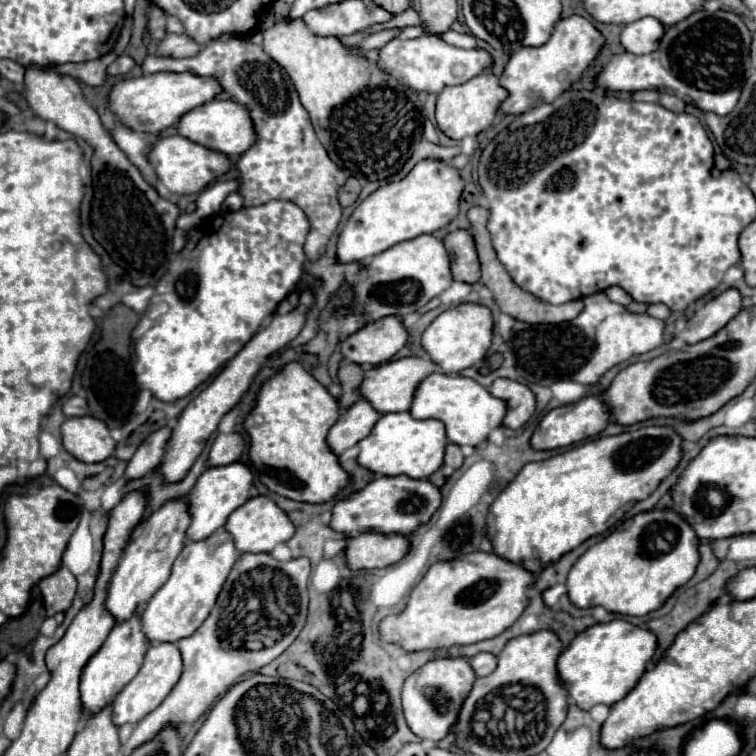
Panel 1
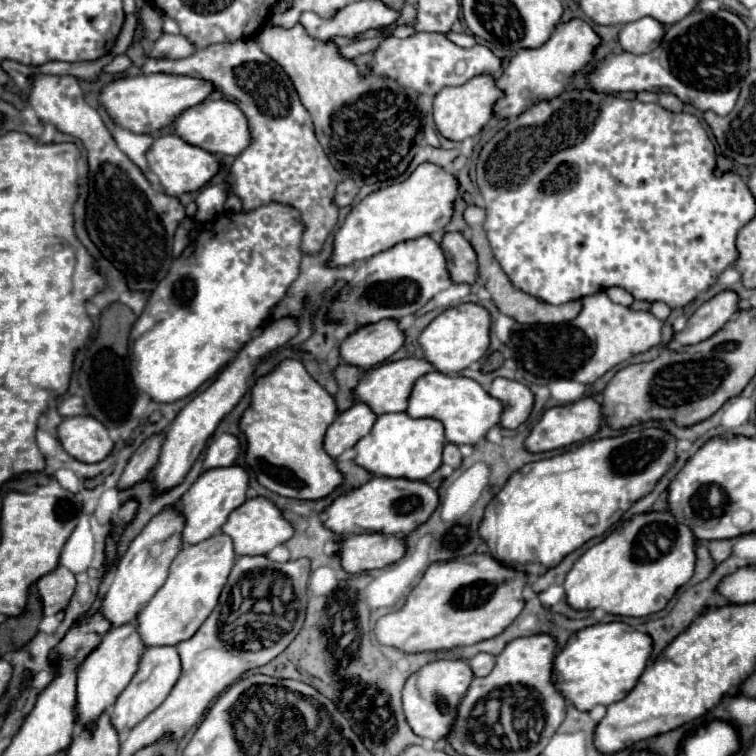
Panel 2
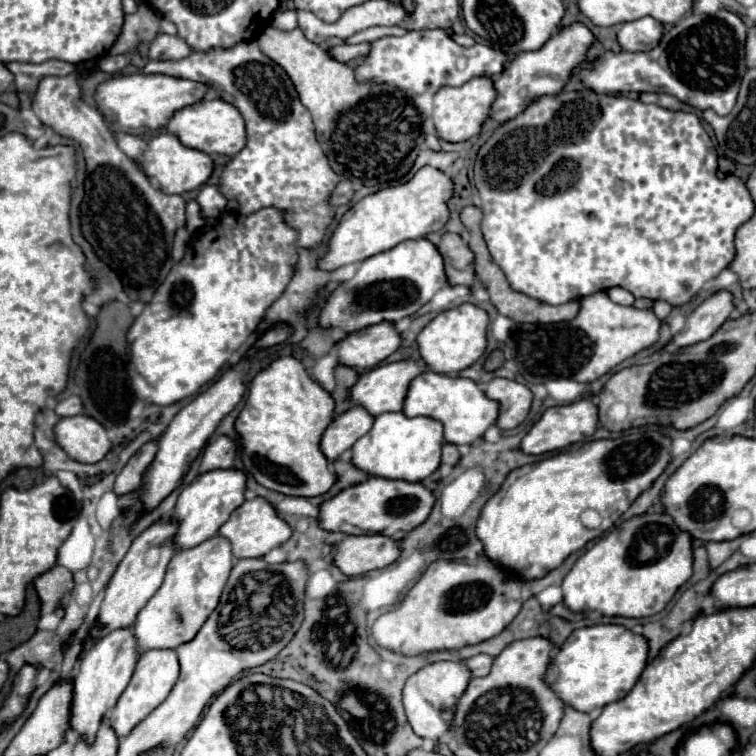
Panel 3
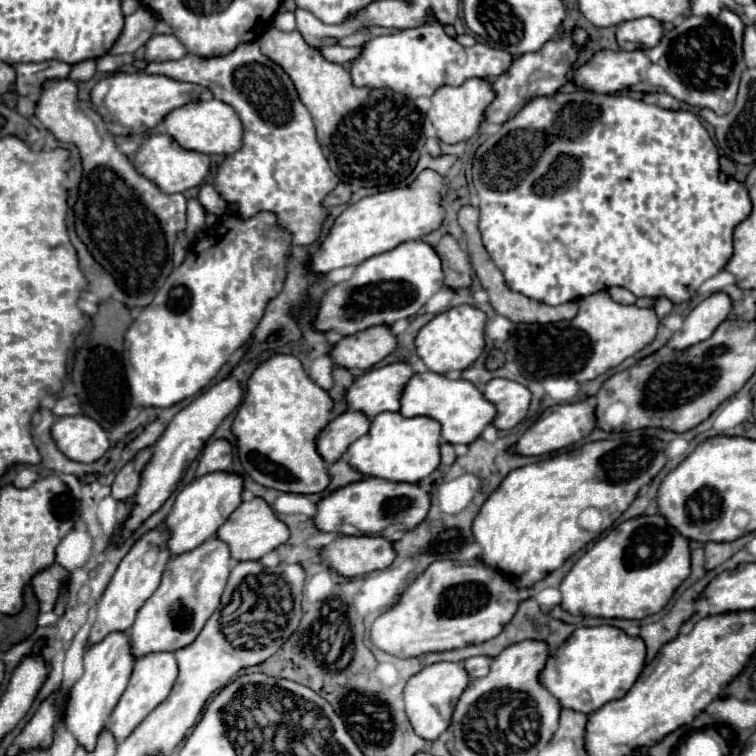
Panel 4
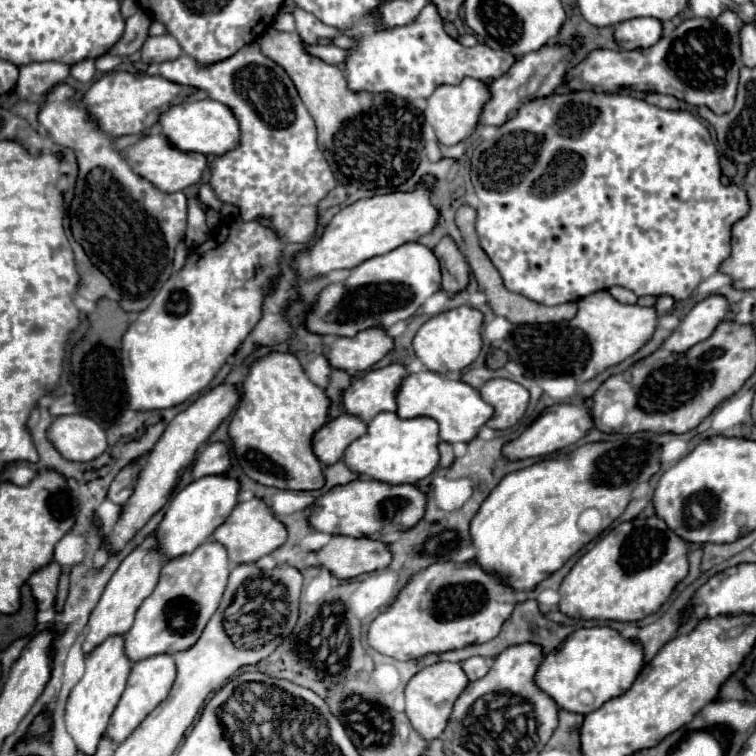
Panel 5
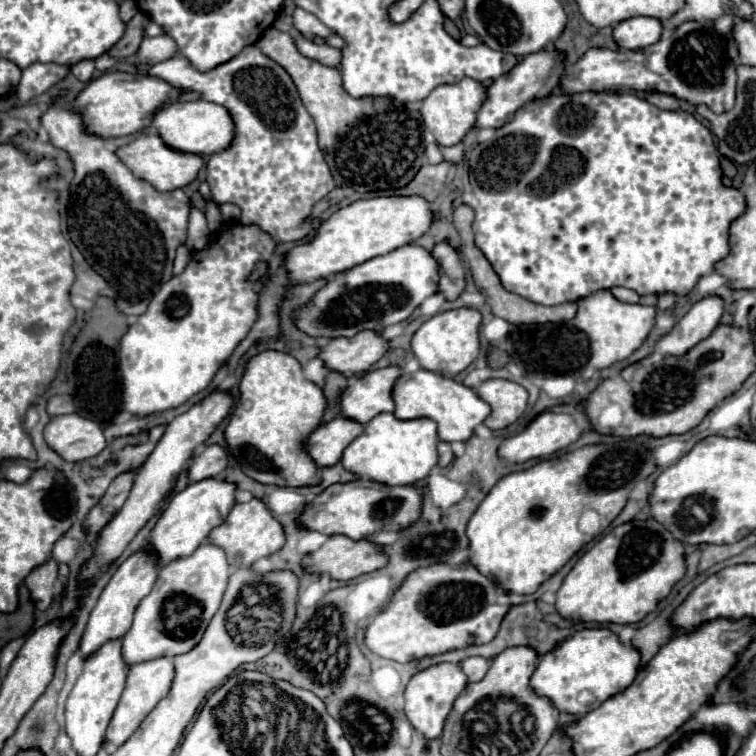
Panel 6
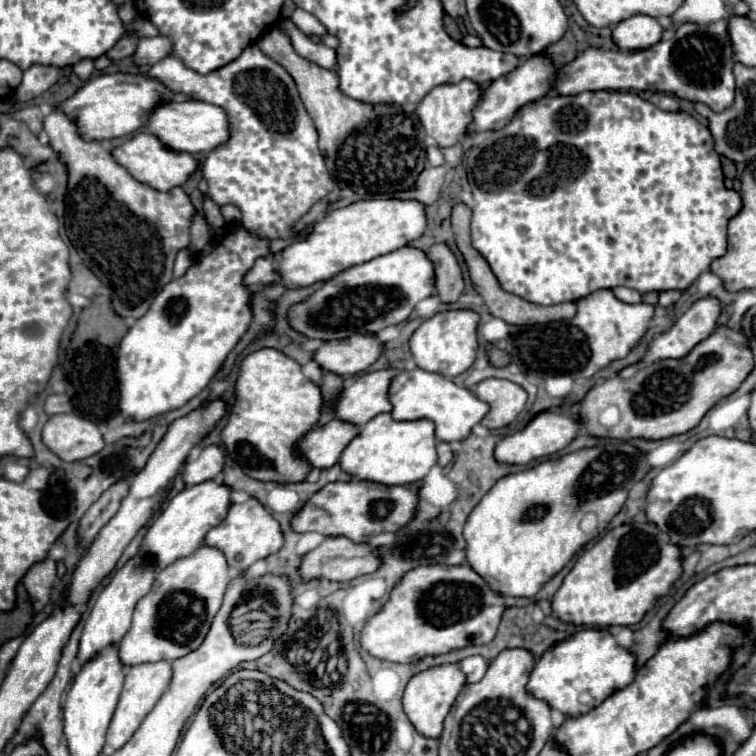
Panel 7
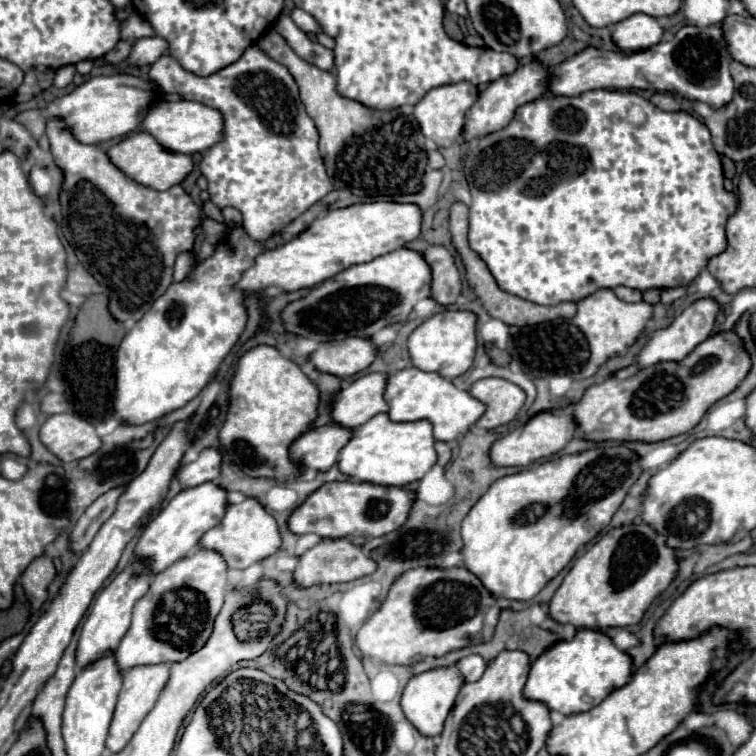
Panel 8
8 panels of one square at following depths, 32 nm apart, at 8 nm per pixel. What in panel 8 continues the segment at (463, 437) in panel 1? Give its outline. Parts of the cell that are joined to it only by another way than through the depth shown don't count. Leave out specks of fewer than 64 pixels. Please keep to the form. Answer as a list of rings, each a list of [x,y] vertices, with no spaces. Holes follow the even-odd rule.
[[[404,368],[388,376],[384,400],[388,404],[388,416],[394,422],[414,422],[428,420],[436,440],[452,442],[458,434],[468,432],[468,428],[484,414],[484,404],[472,398],[468,392],[458,390],[450,380],[438,376],[436,372],[422,372],[418,368]]]

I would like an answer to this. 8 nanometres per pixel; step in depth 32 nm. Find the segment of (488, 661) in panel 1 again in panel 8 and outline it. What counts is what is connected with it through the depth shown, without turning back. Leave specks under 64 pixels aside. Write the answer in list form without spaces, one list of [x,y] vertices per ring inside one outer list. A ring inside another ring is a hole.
[[[476,654],[464,656],[456,666],[458,666],[460,674],[464,676],[464,682],[476,682],[484,674],[484,670],[486,670],[484,658],[482,656],[476,656]]]

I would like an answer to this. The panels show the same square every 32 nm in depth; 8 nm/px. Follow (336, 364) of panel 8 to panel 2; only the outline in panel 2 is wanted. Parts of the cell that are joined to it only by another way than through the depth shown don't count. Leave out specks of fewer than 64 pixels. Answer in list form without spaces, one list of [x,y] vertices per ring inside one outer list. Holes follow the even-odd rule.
[[[380,320],[348,334],[340,344],[340,358],[362,370],[388,360],[404,344],[404,332],[396,320]]]

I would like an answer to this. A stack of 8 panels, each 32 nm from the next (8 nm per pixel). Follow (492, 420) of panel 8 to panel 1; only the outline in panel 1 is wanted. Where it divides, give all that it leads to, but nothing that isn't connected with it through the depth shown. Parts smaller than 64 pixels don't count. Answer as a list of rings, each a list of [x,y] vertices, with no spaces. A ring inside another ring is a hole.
[[[496,378],[492,382],[492,386],[488,388],[488,392],[506,402],[506,416],[502,420],[502,424],[506,428],[516,430],[522,424],[526,424],[526,420],[534,414],[536,398],[534,398],[532,390],[528,386],[516,382],[516,380]]]

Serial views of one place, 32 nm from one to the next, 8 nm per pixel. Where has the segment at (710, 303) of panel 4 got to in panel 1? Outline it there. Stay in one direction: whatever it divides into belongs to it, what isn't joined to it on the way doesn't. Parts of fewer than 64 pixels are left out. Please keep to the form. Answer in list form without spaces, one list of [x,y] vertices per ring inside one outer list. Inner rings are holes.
[[[726,290],[706,302],[690,320],[684,332],[678,334],[686,344],[696,344],[714,336],[742,310],[742,296],[738,290]]]

